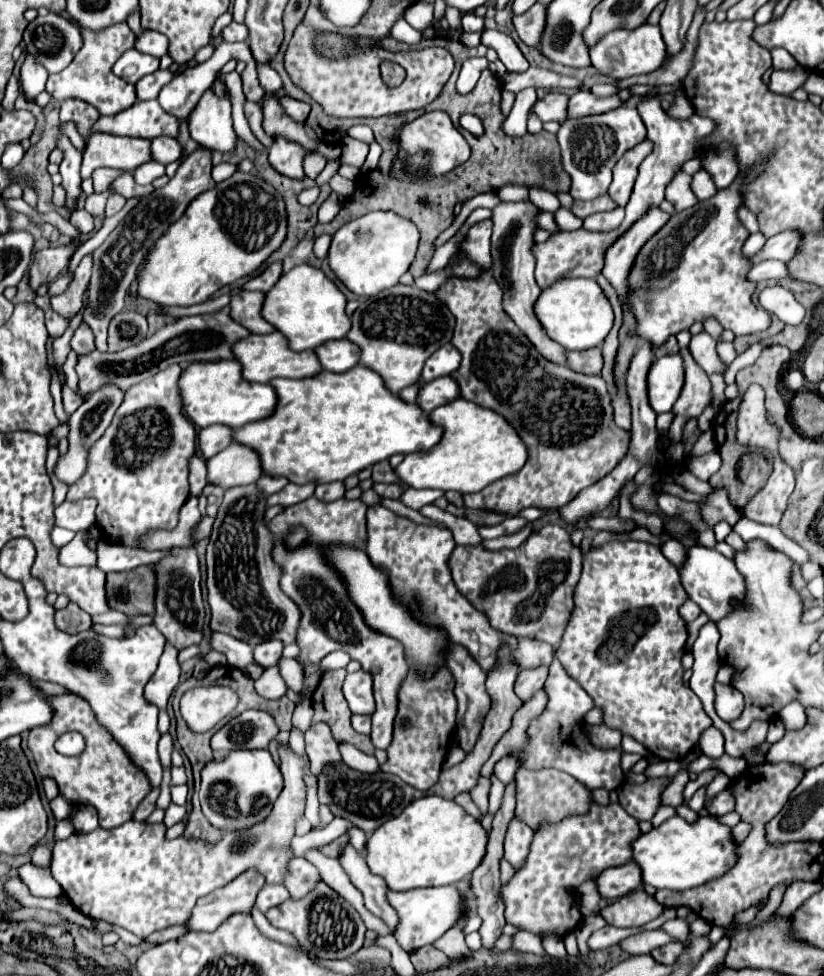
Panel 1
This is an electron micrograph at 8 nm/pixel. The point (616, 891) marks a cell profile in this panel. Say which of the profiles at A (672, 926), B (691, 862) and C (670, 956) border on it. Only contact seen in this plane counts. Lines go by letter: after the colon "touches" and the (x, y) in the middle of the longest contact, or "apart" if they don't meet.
A: apart
B: touches (641, 871)
C: apart

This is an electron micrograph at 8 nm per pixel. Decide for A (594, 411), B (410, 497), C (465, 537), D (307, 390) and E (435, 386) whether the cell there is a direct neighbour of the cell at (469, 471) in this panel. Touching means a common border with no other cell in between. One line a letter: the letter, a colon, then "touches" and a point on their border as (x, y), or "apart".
A: touches (518, 435)
B: touches (428, 488)
C: apart
D: touches (435, 443)
E: touches (443, 405)

